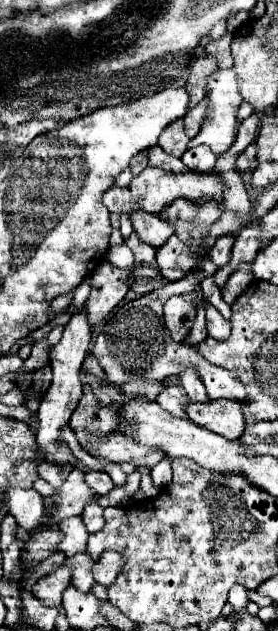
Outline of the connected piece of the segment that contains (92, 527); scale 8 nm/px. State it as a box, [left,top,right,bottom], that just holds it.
[82,502,104,534]

